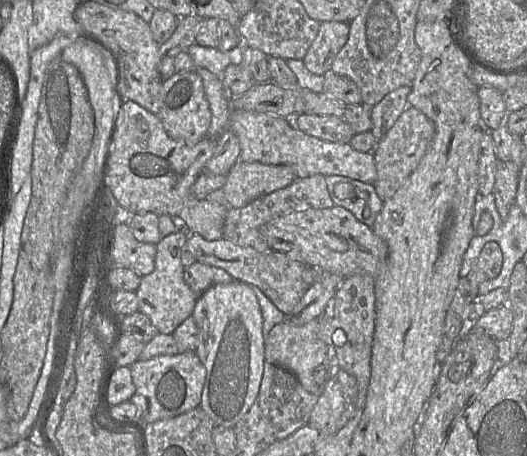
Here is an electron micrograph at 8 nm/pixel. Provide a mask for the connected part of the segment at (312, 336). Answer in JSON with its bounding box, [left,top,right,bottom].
[264,318,335,393]

